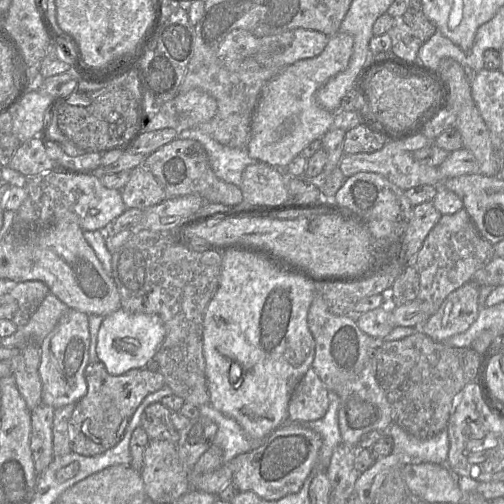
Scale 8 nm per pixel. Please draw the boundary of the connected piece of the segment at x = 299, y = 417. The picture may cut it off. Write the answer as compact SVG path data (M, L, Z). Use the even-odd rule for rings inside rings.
M311 367L291 395L288 404L288 419L291 422L318 420L326 414L329 404L330 392Z

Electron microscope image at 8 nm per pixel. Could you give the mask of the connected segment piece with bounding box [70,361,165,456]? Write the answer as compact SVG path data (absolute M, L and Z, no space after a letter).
M100 361L87 364L84 378L87 392L76 403L70 418L72 452L83 456L95 456L117 445L143 399L165 385L164 377L158 371L134 368L122 375L111 375Z

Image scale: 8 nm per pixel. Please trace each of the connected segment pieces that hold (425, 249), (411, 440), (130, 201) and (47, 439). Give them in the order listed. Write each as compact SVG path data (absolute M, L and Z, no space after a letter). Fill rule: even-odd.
M464 208L454 214L442 215L412 263L420 278L420 290L415 300L420 300L422 312L427 317L435 314L449 294L471 281L474 273L495 256L494 245L480 234Z
M392 423L383 433L389 434L393 438L393 453L408 455L410 462L440 465L447 463L450 449L447 429L435 437L421 439L407 433L396 423Z
M143 165L131 170L130 179L121 190L121 196L126 208L142 210L166 199L161 183Z
M43 402L31 410L31 451L37 475L43 473L54 458L54 410Z

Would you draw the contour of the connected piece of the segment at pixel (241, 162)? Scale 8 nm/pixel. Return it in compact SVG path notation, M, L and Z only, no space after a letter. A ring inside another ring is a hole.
M198 129L180 130L177 138L198 141L205 149L210 167L222 181L240 187L242 173L257 162L250 158L246 148L231 148L220 144Z

